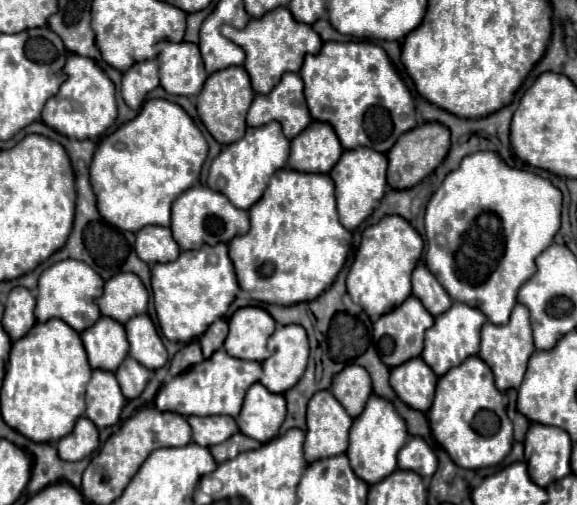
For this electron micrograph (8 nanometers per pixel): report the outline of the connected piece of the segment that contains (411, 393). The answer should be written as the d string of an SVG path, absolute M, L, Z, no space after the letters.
M412 358L404 362L404 366L396 366L390 372L390 386L398 398L420 412L430 410L436 382L436 374L432 374L430 366L422 358Z

